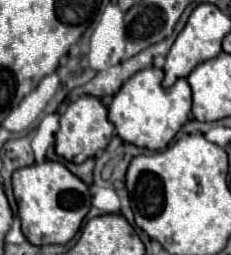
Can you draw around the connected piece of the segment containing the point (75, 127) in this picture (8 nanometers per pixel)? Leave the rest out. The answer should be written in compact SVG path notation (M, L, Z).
M79 96L73 100L61 116L61 128L55 134L55 150L65 160L87 160L93 158L99 150L105 150L113 138L115 126L107 118L107 108L95 96Z

